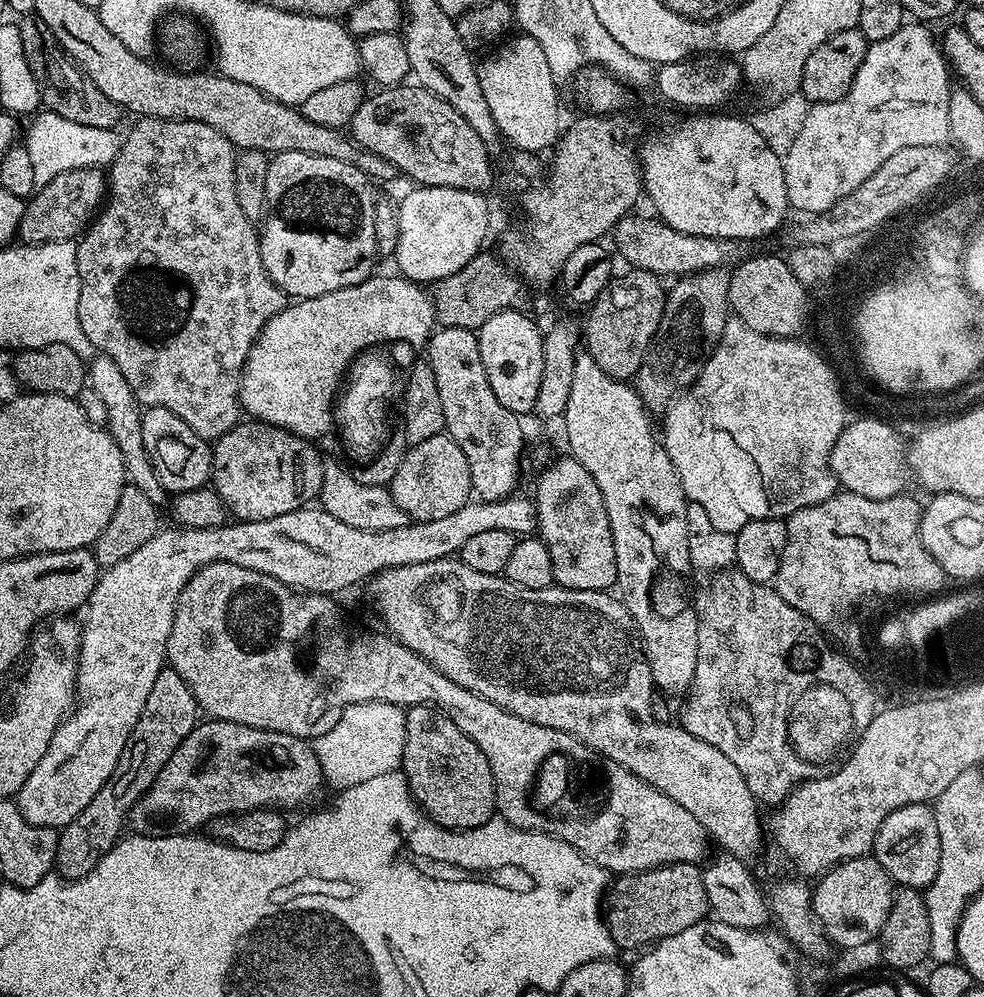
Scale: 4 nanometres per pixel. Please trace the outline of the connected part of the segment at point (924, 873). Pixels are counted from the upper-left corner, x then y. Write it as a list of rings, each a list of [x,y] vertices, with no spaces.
[[[931,803],[911,804],[894,810],[882,822],[872,844],[872,852],[876,861],[890,874],[893,885],[900,888],[929,888],[938,878],[940,865],[940,843],[938,842],[938,822],[936,809]]]

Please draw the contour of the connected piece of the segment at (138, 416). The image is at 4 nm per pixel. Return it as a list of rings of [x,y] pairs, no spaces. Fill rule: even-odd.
[[[103,354],[93,355],[86,364],[86,380],[96,393],[102,397],[106,405],[107,429],[118,442],[118,450],[122,450],[125,477],[130,481],[131,487],[142,490],[142,494],[153,498],[165,495],[164,487],[158,482],[158,474],[146,454],[146,442],[142,442],[142,418],[144,413],[140,399],[130,390],[130,382],[126,382],[122,370],[118,370],[114,358]]]

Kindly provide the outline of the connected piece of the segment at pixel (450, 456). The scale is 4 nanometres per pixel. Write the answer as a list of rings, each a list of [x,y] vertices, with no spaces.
[[[441,434],[426,438],[426,442],[409,447],[402,458],[402,466],[398,466],[398,474],[394,474],[390,491],[394,502],[402,506],[409,521],[446,518],[446,514],[454,514],[454,510],[469,503],[473,495],[470,462],[466,462],[462,446],[458,446],[458,442],[454,442],[451,436]]]

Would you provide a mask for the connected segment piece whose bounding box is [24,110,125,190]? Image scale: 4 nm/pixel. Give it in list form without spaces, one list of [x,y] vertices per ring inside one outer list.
[[[47,110],[39,111],[32,119],[24,145],[29,151],[37,190],[44,189],[47,182],[71,169],[104,168],[111,165],[125,137],[117,129],[84,126]]]

